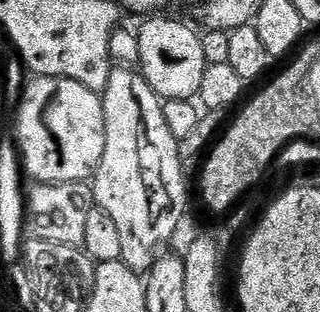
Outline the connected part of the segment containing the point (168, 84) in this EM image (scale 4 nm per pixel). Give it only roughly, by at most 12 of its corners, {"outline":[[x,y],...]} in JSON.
{"outline":[[170,17],[137,28],[142,76],[159,99],[194,99],[202,35]]}

